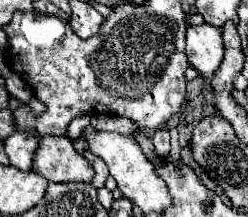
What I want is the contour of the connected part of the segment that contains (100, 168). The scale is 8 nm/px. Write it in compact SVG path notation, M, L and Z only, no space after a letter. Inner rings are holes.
M84 150L82 152L84 154L84 158L90 162L90 166L94 168L94 178L92 178L92 186L96 186L96 188L102 188L104 186L104 182L106 182L106 178L108 178L108 174L106 174L106 164L98 158L98 156L94 156L94 154L90 154L88 150Z

